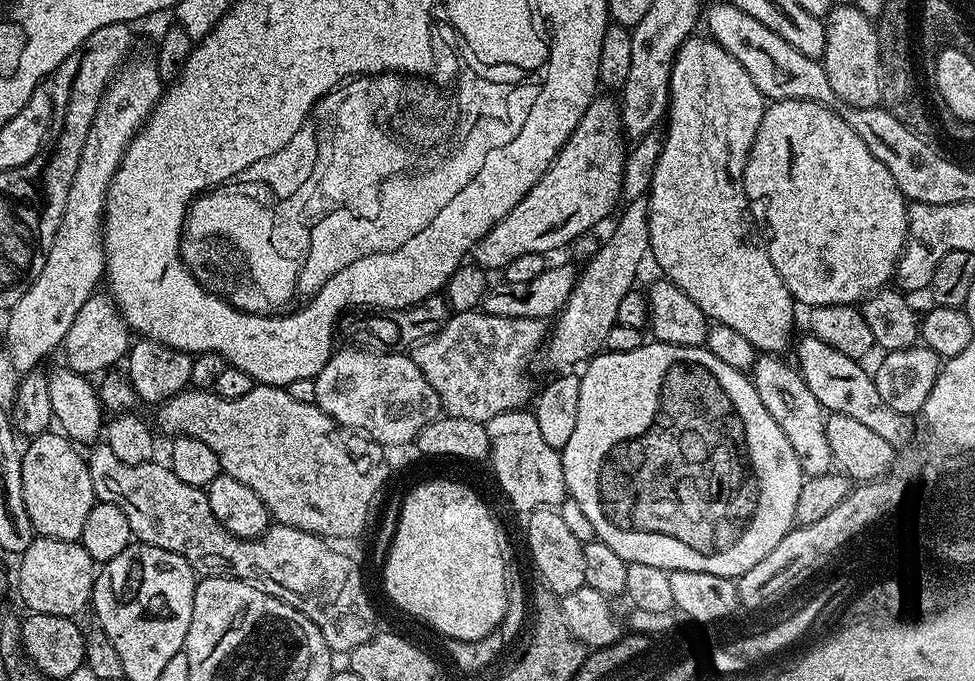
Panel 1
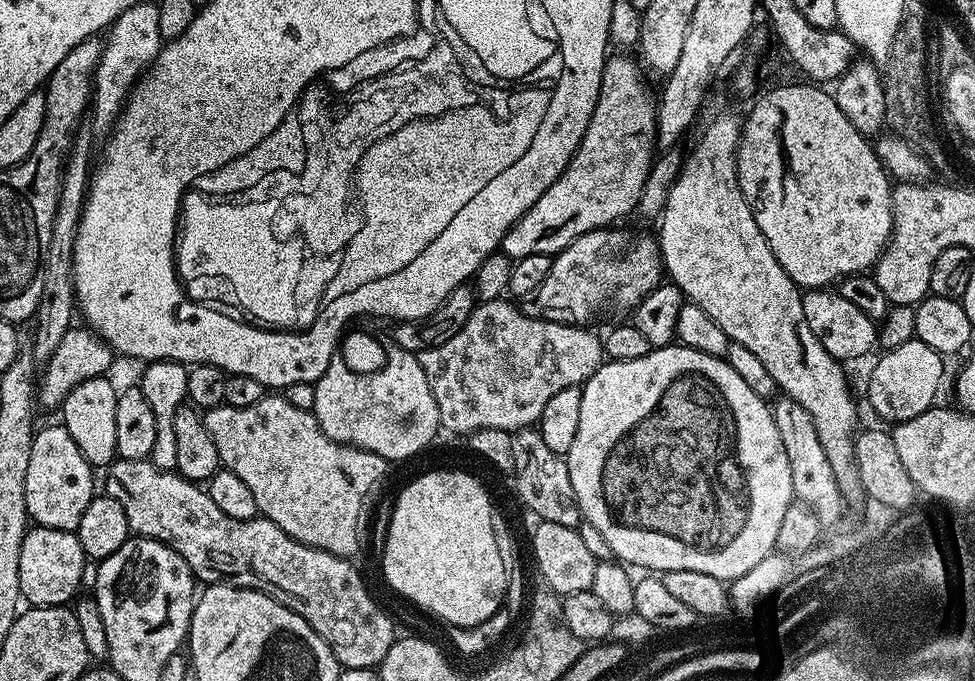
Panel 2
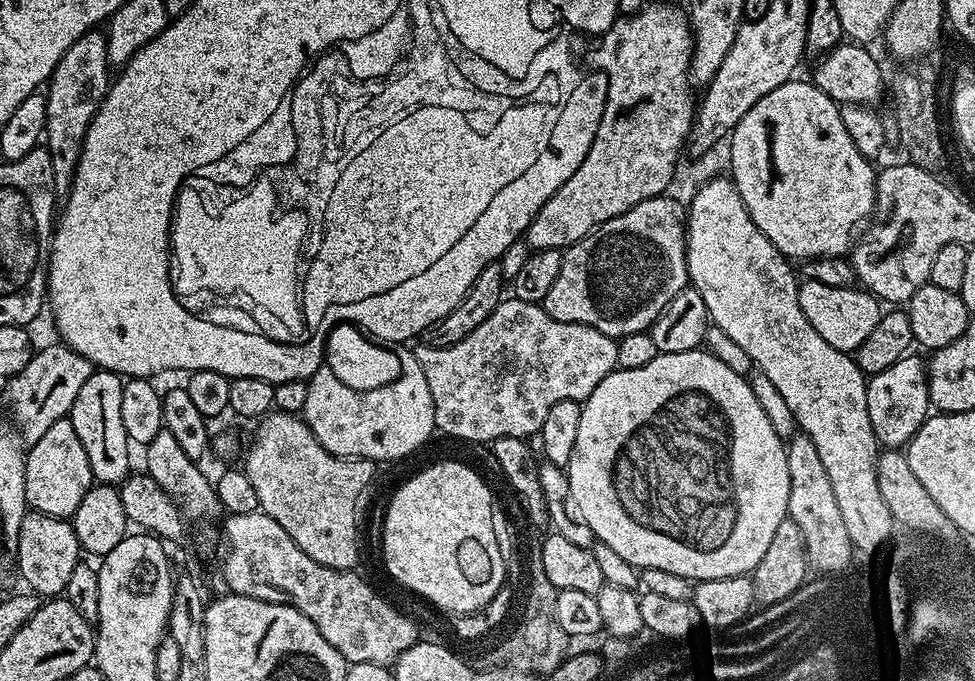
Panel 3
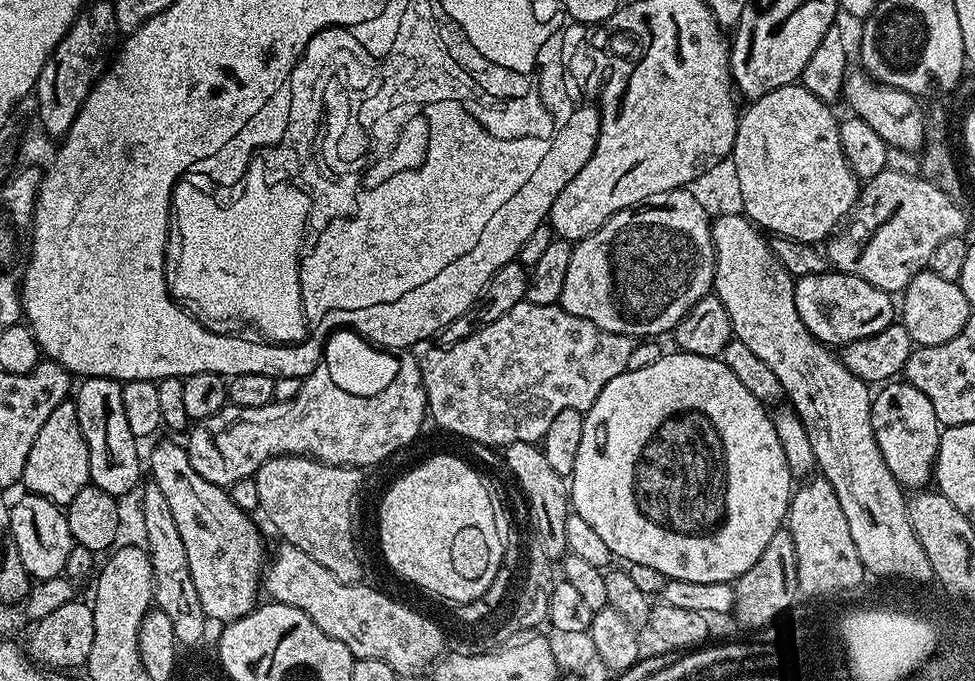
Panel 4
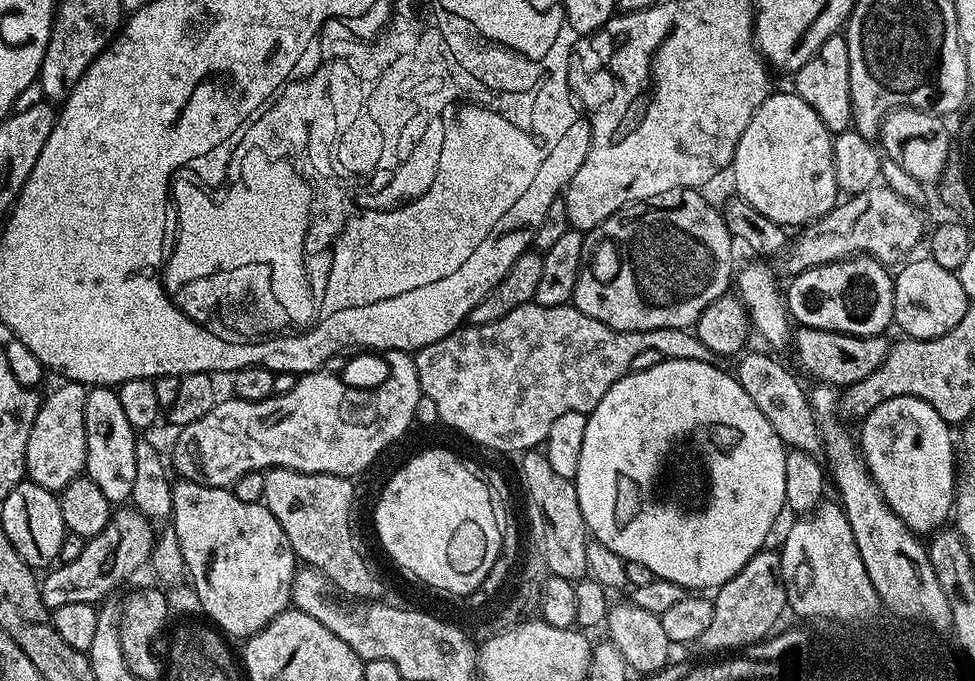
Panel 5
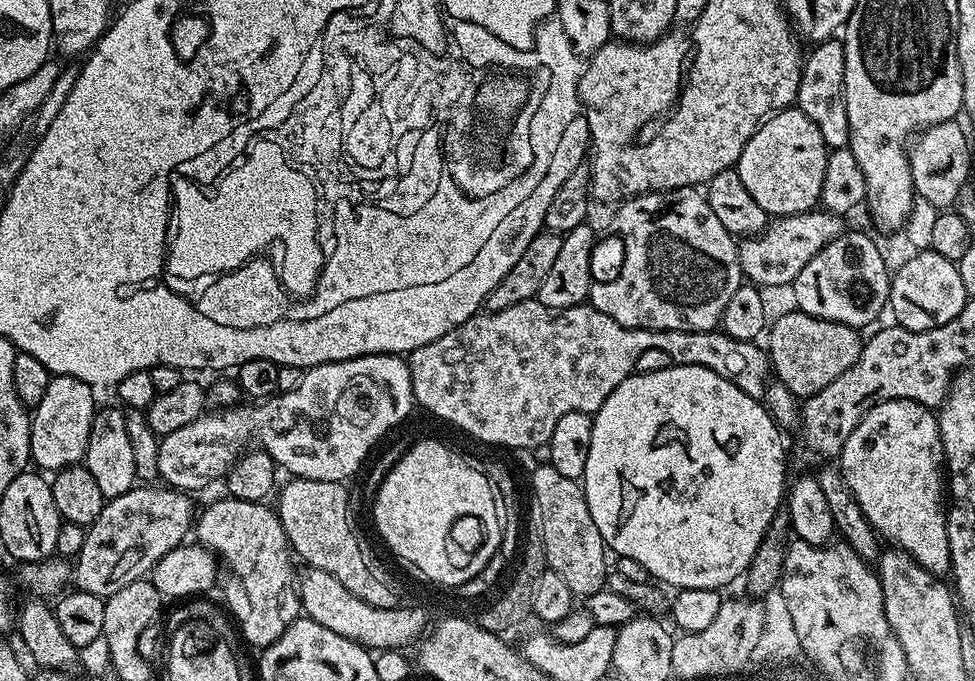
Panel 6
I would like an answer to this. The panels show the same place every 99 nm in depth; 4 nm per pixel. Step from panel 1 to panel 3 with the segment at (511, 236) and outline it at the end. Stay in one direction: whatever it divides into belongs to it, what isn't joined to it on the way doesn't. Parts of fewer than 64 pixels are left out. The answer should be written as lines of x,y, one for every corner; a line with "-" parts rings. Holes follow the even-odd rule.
649,3
643,9
644,27
636,32
636,38
626,36
614,58
606,62
608,77
608,101
604,107
604,117
598,126
594,146
590,154
562,182
560,189
538,210
530,222
526,241
532,250
555,248
563,250
584,236
589,236
596,228
601,228
610,218
638,206
638,202
648,200
669,191
668,183
676,172
676,163
686,148
688,133
694,123
694,96
690,87
692,67
692,26
687,11
675,8
672,4

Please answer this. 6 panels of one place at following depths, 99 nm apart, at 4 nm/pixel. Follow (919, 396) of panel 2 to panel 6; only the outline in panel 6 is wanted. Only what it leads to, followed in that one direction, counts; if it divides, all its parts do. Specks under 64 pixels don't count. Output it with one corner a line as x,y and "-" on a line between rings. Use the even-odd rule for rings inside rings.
917,400
874,406
846,438
838,467
877,536
910,554
930,574
943,577
951,569
944,447
933,409

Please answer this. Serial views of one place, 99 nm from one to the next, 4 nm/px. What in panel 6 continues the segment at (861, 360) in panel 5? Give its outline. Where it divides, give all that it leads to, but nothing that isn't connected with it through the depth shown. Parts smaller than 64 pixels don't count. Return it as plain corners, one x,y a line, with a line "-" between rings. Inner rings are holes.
799,310
784,312
776,321
771,321
766,332
766,351
775,379
786,386
797,398
818,394
822,386
830,386
838,374
846,374
864,348
864,340
857,329
842,322
830,322
814,318

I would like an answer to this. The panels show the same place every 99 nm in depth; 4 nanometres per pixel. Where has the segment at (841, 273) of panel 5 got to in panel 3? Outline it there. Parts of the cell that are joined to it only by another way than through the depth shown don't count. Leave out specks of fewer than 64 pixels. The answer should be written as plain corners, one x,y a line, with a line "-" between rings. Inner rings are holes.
804,280
798,287
798,302
802,306
802,314
806,314
806,322
830,342
839,352
855,353
857,348
870,338
874,326
878,326
882,315
881,301
871,292
853,286
826,286
826,282

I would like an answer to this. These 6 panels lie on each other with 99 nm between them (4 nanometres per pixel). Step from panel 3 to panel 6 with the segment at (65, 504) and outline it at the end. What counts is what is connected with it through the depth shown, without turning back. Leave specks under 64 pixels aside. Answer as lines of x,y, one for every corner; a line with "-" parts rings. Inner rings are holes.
52,376
49,379
46,394
42,394
42,402
35,404
30,416
31,463
37,469
55,474
69,468
71,464
81,463
87,457
90,426
98,411
96,396
92,392
95,392
93,385
73,376

